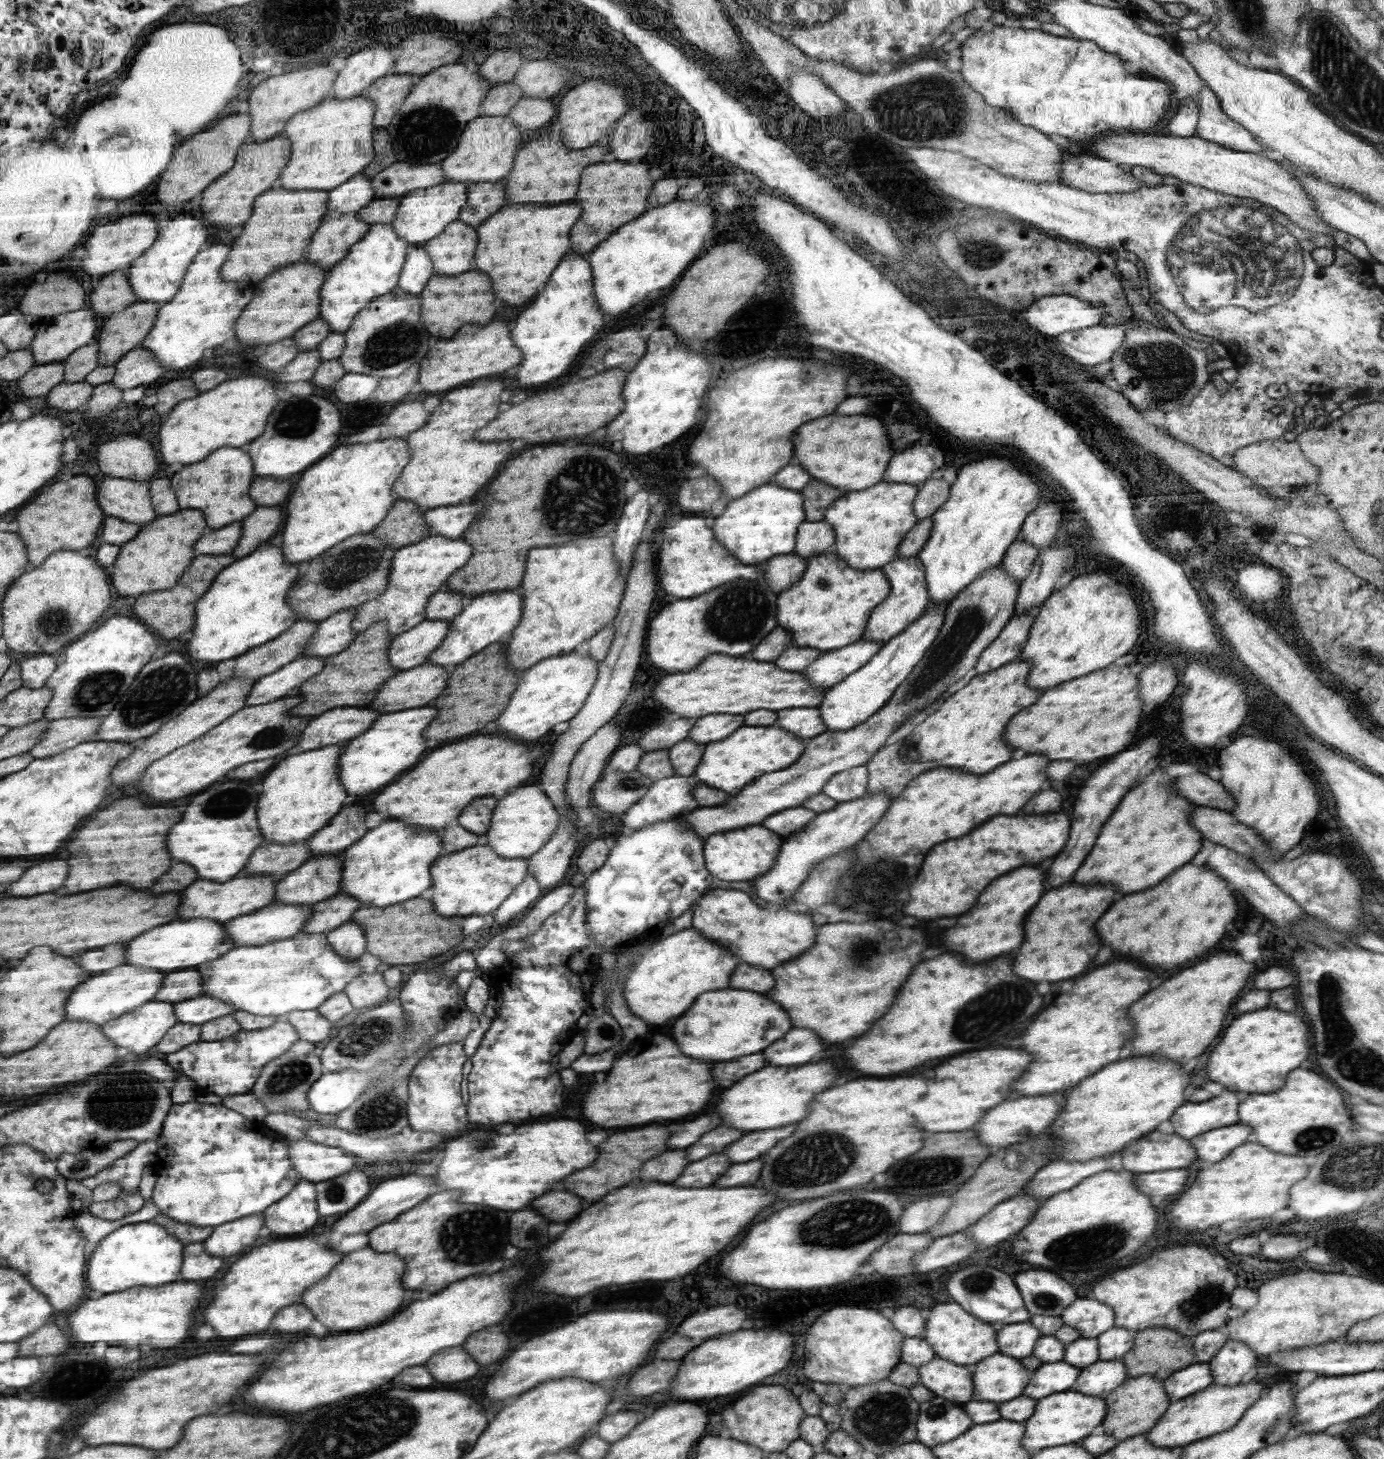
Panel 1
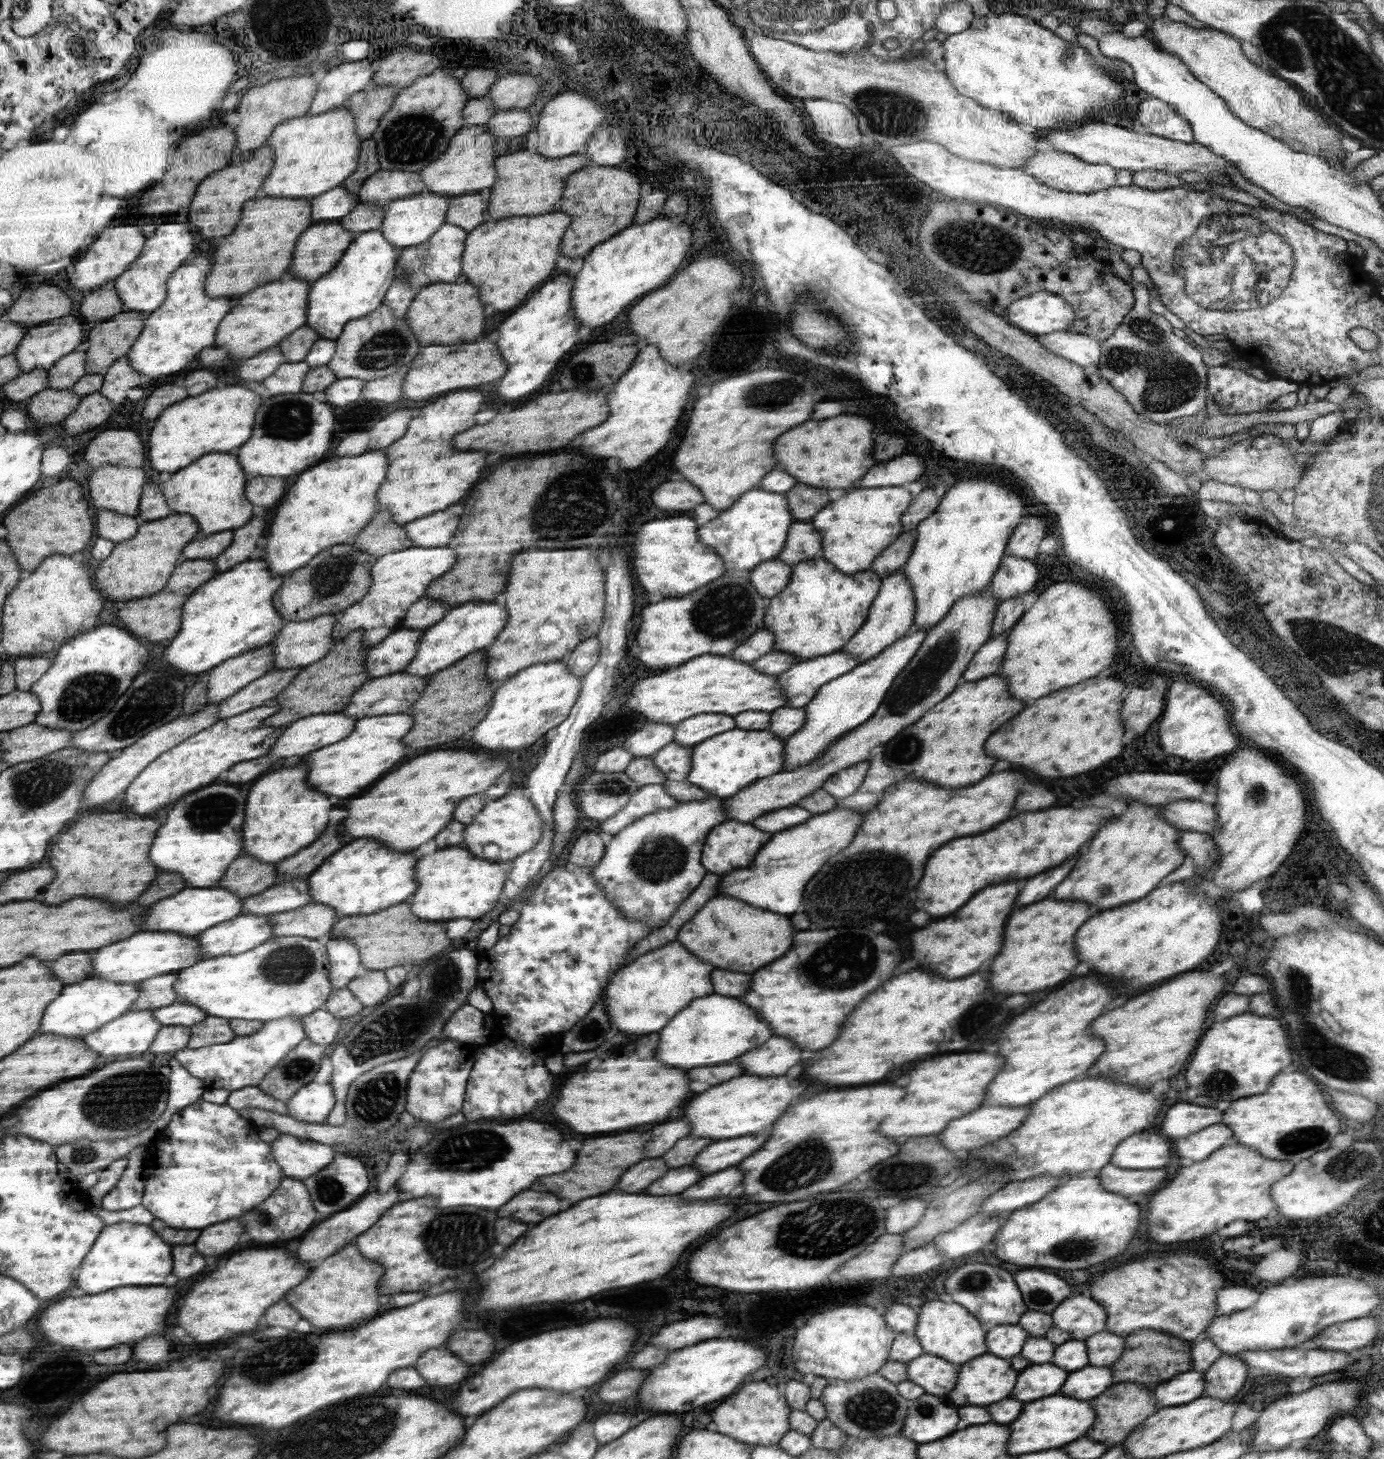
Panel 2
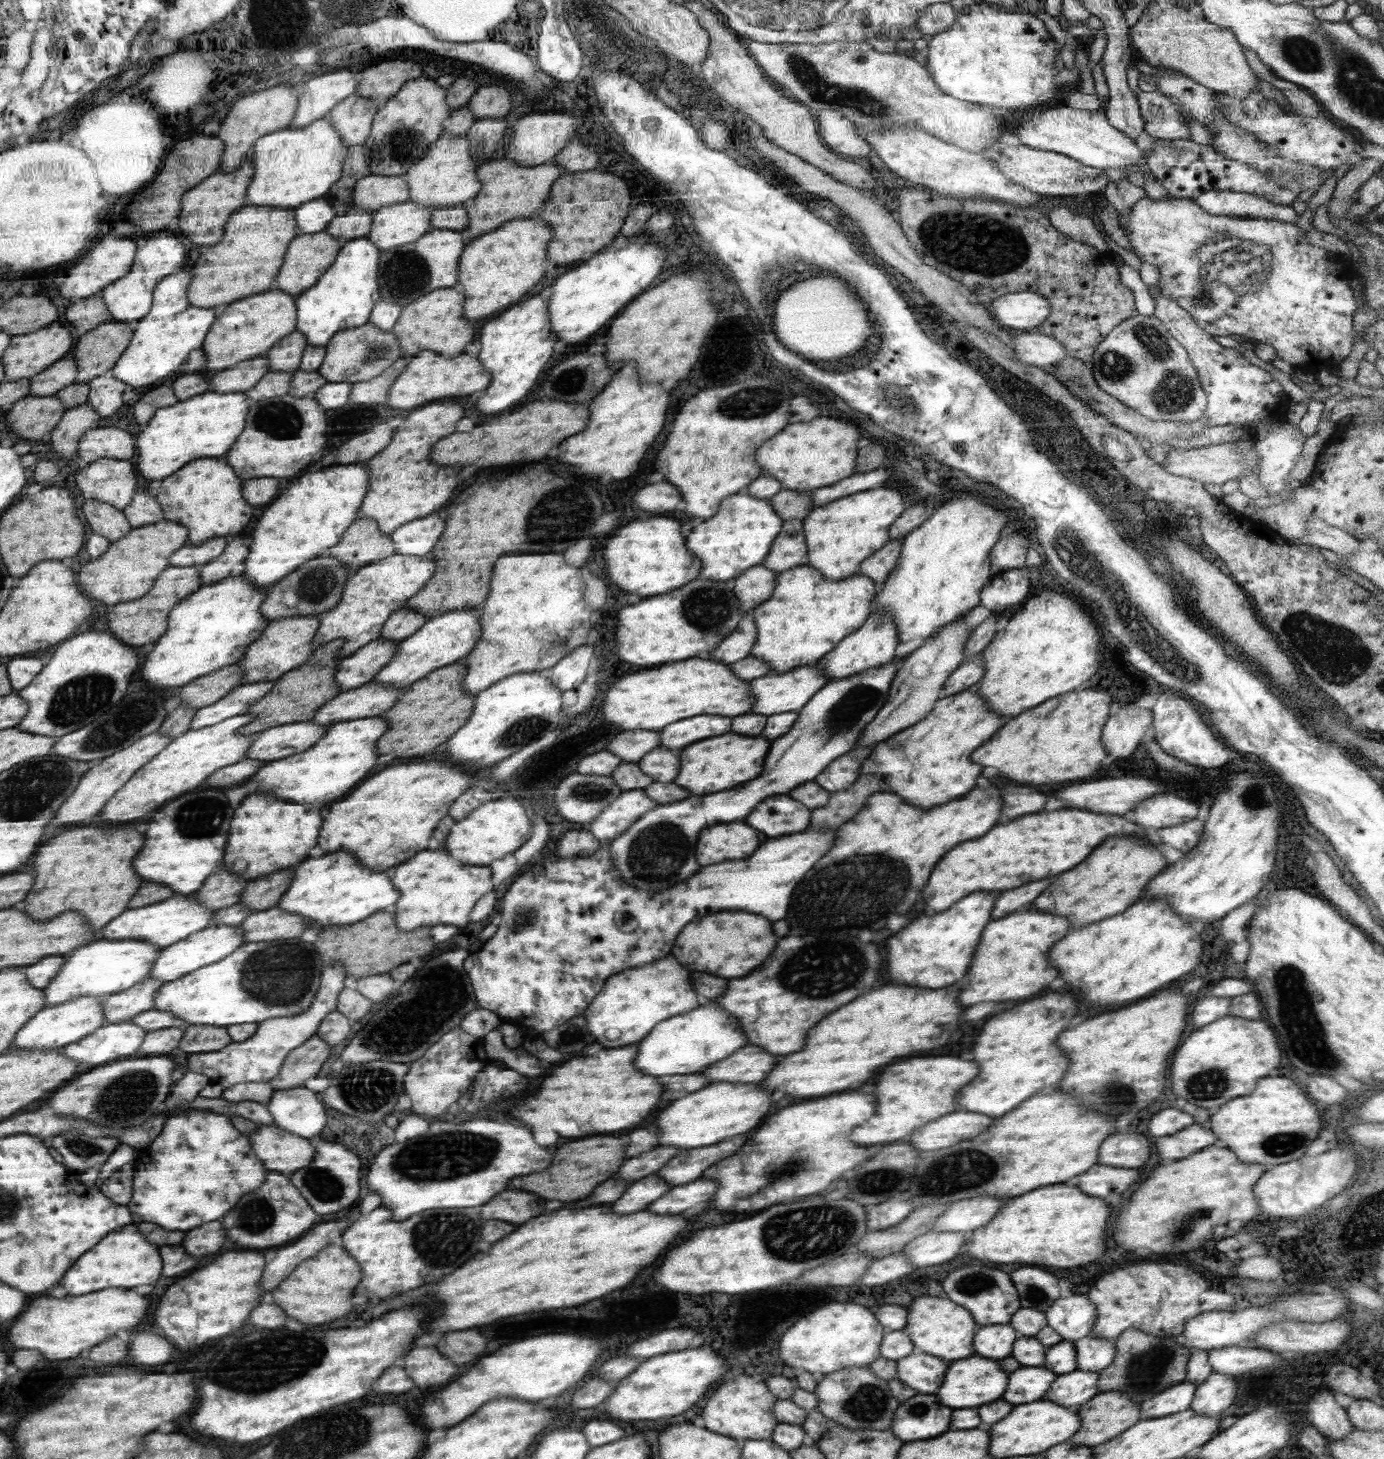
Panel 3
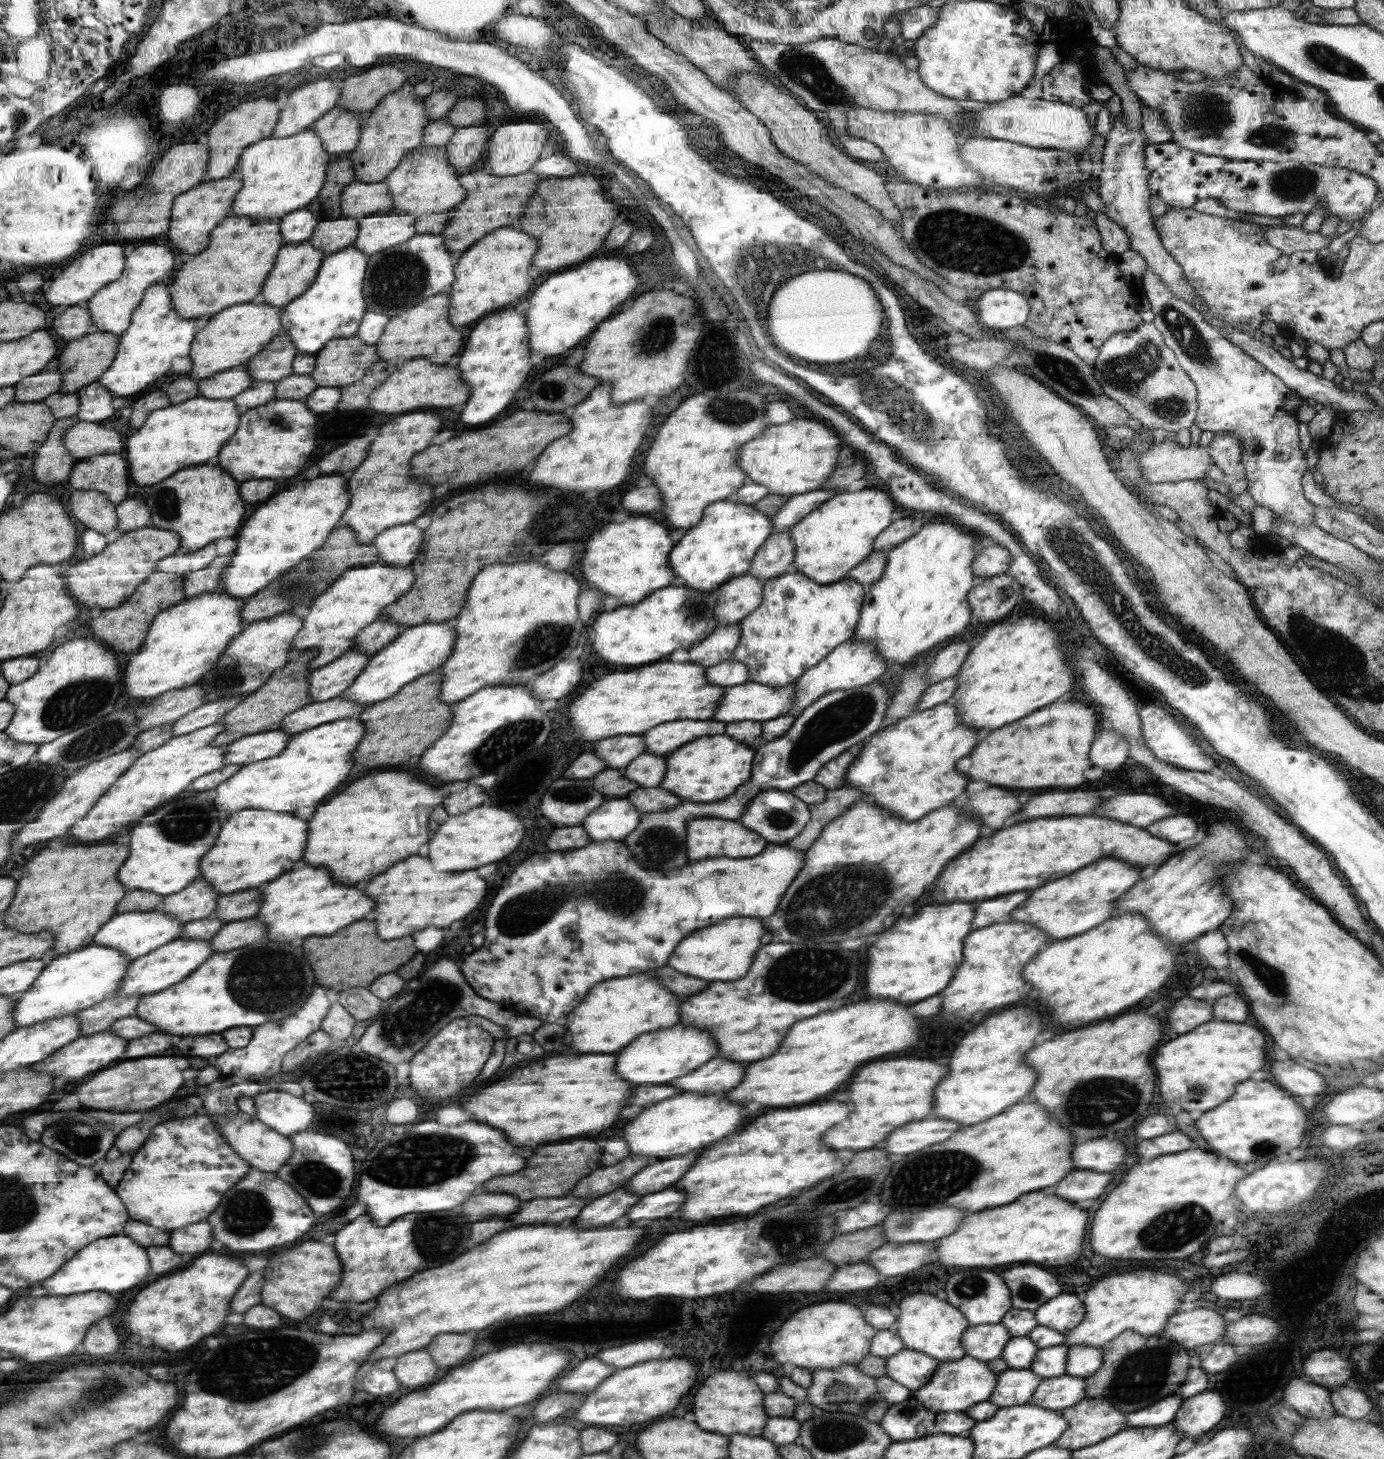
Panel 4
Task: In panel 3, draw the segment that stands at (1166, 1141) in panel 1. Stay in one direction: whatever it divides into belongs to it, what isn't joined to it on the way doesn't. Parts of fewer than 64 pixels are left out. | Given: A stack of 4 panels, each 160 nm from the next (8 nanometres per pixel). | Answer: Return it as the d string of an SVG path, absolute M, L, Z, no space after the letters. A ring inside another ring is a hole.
M1116 1134L1100 1146L1100 1162L1118 1168L1140 1168L1152 1154L1150 1140L1142 1134Z

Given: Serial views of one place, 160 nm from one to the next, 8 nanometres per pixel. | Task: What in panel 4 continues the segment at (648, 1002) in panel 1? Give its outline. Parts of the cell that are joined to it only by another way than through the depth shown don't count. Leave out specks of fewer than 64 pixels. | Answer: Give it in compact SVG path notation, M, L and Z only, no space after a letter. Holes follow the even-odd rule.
M639 972L595 985L589 996L576 1006L578 1010L569 1014L568 1032L572 1036L572 1048L578 1048L584 1054L612 1054L620 1052L638 1036L677 1025L682 1000L674 992L666 990L654 976L654 973Z

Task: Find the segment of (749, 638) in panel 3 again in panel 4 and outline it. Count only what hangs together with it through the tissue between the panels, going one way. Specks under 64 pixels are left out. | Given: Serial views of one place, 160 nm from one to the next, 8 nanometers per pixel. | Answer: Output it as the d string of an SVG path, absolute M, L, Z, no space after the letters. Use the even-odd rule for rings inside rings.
M739 623L721 625L710 633L706 642L699 642L702 646L694 646L690 652L690 662L698 662L702 666L714 666L724 660L732 660L733 653L741 642L741 628Z

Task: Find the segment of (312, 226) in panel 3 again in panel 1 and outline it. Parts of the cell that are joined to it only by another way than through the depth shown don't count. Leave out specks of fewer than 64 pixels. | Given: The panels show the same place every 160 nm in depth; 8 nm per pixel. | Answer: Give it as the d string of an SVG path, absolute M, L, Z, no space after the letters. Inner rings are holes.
M358 173L349 178L345 184L330 190L328 210L333 213L349 213L362 210L367 204L373 201L375 192L373 180L364 173Z

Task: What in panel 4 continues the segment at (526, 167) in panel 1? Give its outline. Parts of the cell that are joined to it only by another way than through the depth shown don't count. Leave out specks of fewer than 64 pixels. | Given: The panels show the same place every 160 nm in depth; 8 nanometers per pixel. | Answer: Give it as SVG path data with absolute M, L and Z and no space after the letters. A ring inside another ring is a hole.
M470 171L468 174L461 175L460 179L467 190L467 197L450 212L449 226L442 233L446 246L455 256L465 253L474 242L484 238L488 232L518 222L524 210L528 208L532 194L536 192L536 188L539 188L539 182L544 178L532 171L505 177L488 171Z

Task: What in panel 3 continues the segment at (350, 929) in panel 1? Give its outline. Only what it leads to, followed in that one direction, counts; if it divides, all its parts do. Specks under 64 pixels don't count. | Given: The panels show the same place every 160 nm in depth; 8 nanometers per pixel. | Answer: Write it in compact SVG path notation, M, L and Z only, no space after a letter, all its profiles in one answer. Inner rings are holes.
M334 961L324 965L321 972L321 986L313 1004L303 1013L289 1016L276 1017L258 1024L254 1038L250 1037L244 1042L232 1042L222 1052L210 1052L210 1054L192 1054L188 1058L188 1070L200 1072L208 1076L209 1084L218 1084L222 1088L230 1088L235 1084L248 1084L249 1082L268 1082L277 1076L282 1063L288 1053L298 1046L302 1046L315 1034L322 1019L337 1007L338 995L344 990L346 980L345 964L342 961Z

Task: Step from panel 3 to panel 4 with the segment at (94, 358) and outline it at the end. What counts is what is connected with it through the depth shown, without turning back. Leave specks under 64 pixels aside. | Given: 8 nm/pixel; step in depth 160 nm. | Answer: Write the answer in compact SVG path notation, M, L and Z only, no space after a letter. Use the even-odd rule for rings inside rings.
M96 330L78 340L64 343L61 357L56 364L56 368L62 374L63 379L59 392L64 394L74 393L98 381L102 375L110 370L118 353L119 340L121 338L110 331Z

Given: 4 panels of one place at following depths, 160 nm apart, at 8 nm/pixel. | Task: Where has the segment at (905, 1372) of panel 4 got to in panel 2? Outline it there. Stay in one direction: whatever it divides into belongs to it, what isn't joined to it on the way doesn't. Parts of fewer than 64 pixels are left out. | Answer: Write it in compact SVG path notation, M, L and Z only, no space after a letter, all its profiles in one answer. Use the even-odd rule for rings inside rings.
M925 1352L907 1363L907 1375L908 1381L921 1386L928 1394L942 1396L956 1386L958 1366Z

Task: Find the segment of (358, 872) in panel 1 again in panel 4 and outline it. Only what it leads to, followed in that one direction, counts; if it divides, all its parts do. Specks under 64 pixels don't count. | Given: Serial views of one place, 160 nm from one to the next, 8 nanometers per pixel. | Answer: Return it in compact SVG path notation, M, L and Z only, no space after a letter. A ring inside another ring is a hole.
M300 862L298 870L286 872L274 882L262 885L261 891L263 901L259 913L254 917L268 926L263 940L291 942L296 938L330 936L356 920L374 920L376 914L376 902L364 890L334 882L332 874L324 866L314 868Z

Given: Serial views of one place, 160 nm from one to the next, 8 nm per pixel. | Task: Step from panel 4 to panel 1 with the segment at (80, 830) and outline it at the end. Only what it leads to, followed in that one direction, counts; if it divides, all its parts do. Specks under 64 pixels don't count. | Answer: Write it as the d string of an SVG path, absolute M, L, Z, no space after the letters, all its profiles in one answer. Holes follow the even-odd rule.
M292 693L269 704L245 706L210 733L155 761L137 781L137 785L152 802L162 804L168 800L188 796L192 792L206 790L214 782L222 780L226 776L226 772L234 770L238 766L276 757L276 754L282 754L288 748L294 748L301 738L302 730L312 719L290 716L290 711L300 702L302 702L302 698L296 693Z

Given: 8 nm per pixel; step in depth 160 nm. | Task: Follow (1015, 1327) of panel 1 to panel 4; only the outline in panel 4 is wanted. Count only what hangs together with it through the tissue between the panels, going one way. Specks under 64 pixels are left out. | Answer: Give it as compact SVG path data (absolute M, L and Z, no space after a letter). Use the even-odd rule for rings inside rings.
M1000 1322L970 1326L961 1340L968 1356L988 1362L1002 1356L1002 1350L1011 1338L1009 1330Z

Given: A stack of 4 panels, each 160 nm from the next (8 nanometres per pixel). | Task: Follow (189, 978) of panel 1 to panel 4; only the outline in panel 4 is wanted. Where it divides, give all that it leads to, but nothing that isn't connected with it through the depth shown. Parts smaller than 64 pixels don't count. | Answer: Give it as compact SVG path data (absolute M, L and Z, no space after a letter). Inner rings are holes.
M143 994L116 995L97 1005L79 1010L77 1015L81 1020L81 1036L110 1030L111 1026L121 1018L137 1015L137 1004Z

